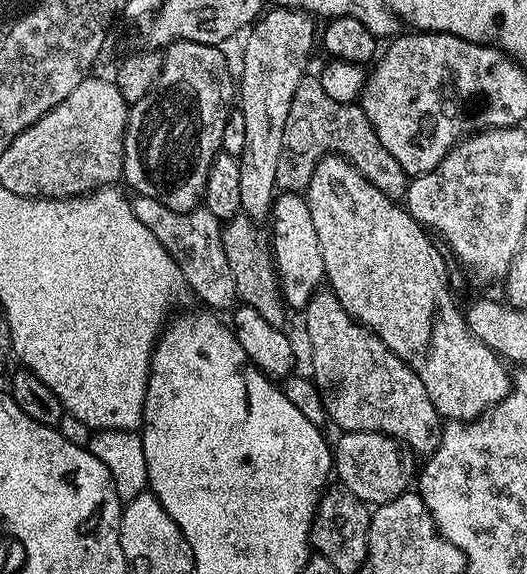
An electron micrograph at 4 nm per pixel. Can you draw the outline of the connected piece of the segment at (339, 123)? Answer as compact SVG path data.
M304 77L296 89L296 97L292 97L292 109L288 109L288 121L284 125L284 145L280 149L280 165L276 165L278 187L290 193L301 192L312 181L312 173L322 156L331 153L349 159L365 179L368 179L372 185L376 185L376 189L380 189L390 199L398 201L405 196L408 177L404 173L404 169L400 169L396 157L392 157L392 153L388 153L388 149L384 149L384 145L380 145L380 137L376 137L376 129L372 129L361 106L357 102L337 103L332 101L332 97L328 97L328 93L324 93L321 78Z

